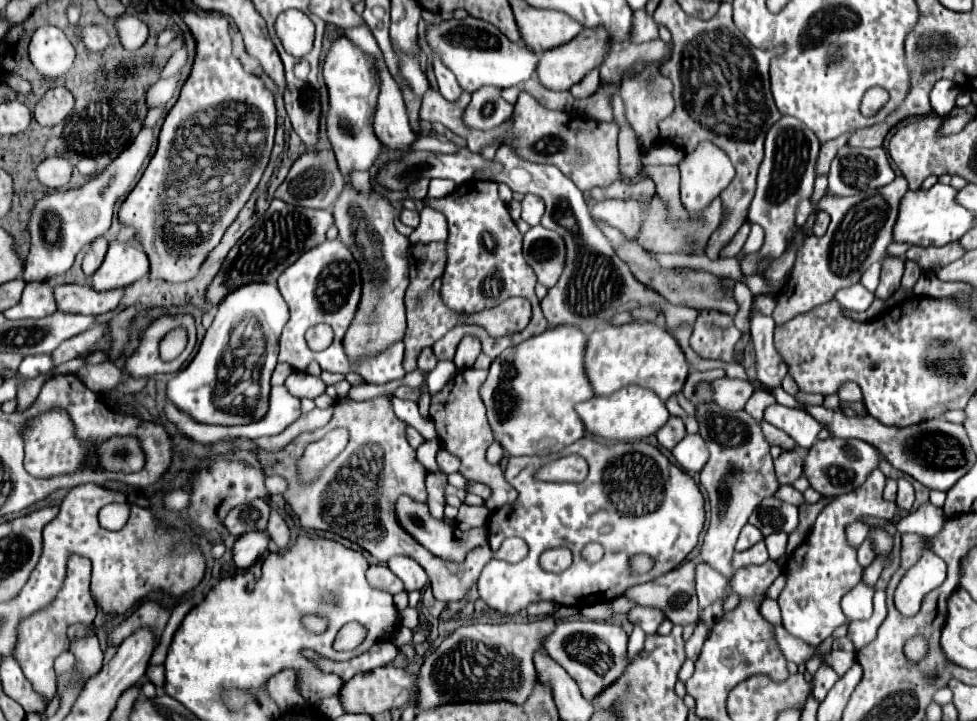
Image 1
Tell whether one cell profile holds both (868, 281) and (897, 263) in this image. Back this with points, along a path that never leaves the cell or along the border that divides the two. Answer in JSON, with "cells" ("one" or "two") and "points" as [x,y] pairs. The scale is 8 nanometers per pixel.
{"cells":"two","points":[[874,293],[875,290],[878,288],[880,282],[882,263]]}

